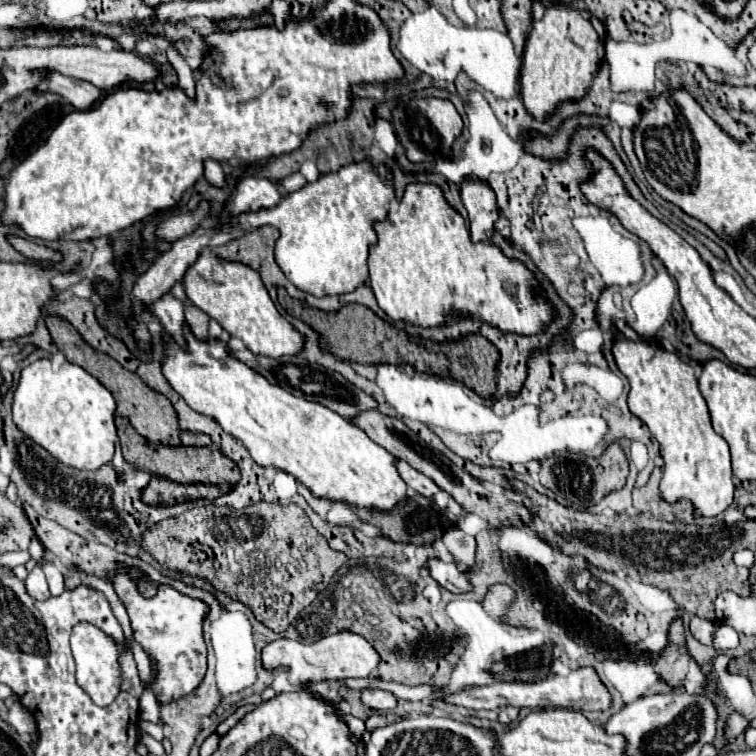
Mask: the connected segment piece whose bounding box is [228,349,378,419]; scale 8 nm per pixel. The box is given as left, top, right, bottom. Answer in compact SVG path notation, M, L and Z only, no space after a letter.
M228 349L228 353L230 353L230 357L246 363L256 373L264 375L270 383L286 389L288 393L292 393L296 397L304 397L308 401L316 401L320 405L326 405L328 409L334 409L338 415L342 415L346 419L352 419L354 413L360 413L362 409L374 409L374 407L378 407L378 403L370 395L366 395L364 391L360 391L352 383L348 383L340 373L328 371L328 369L324 369L320 365L312 365L312 363L308 363L302 357L278 357L278 359L270 359L270 357L254 355L248 349L244 349L244 351Z

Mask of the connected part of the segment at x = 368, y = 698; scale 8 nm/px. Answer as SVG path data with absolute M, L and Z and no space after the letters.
M364 689L362 691L362 703L368 705L374 711L390 711L396 707L396 697L392 693L386 691L378 691L378 689Z

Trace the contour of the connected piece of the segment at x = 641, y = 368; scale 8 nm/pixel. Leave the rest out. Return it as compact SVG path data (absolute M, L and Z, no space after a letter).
M616 337L614 359L630 383L628 407L650 429L660 443L664 459L660 497L666 503L690 501L694 517L716 517L734 503L736 481L730 469L726 441L714 433L708 407L698 391L698 381L690 363L644 339L632 341Z

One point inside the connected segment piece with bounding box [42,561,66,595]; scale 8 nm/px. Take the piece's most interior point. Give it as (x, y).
(55, 580)

